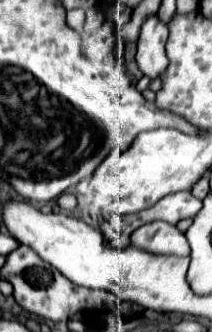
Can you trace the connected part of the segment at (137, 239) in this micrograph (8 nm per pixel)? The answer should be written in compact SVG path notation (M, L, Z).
M149 222L137 228L131 234L131 244L143 248L145 252L155 252L155 254L189 256L191 252L185 234L181 234L177 226L165 222Z

